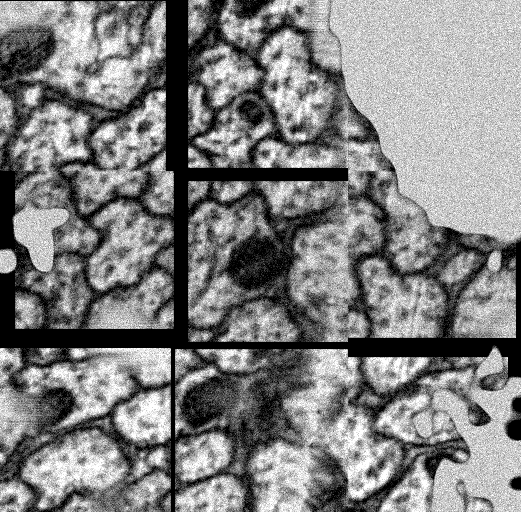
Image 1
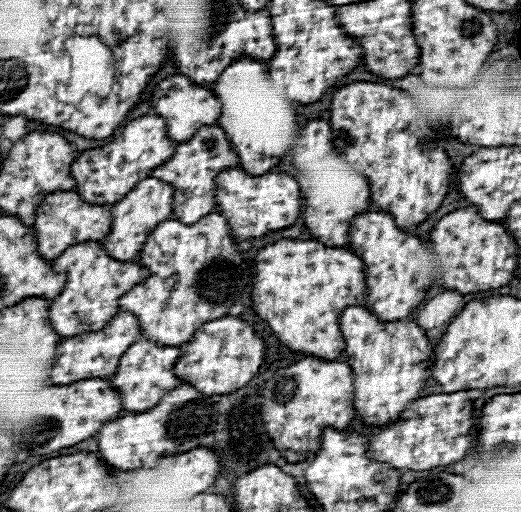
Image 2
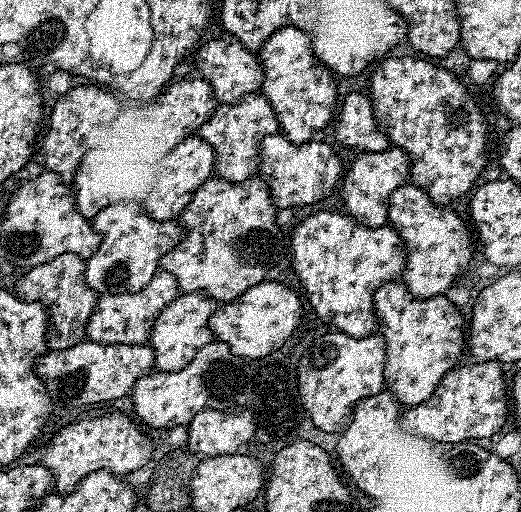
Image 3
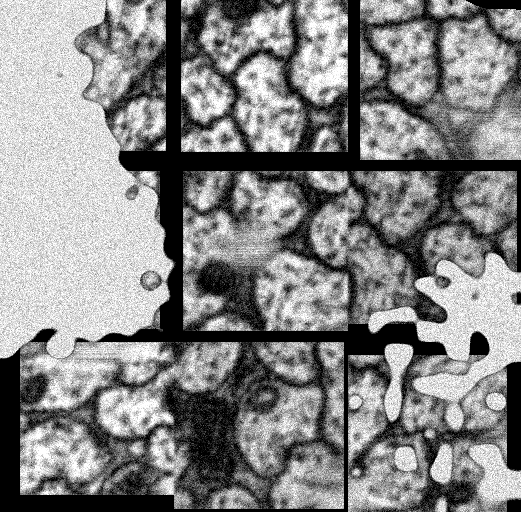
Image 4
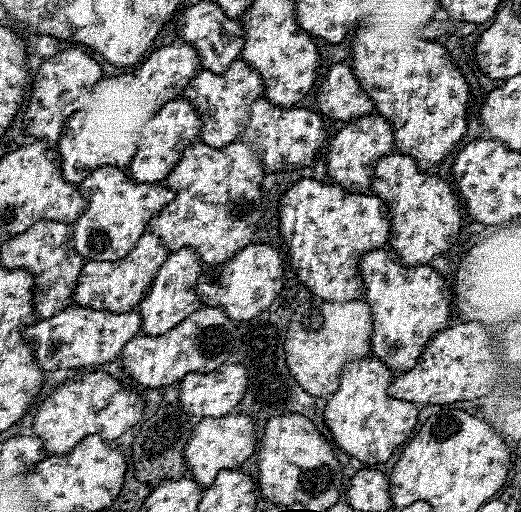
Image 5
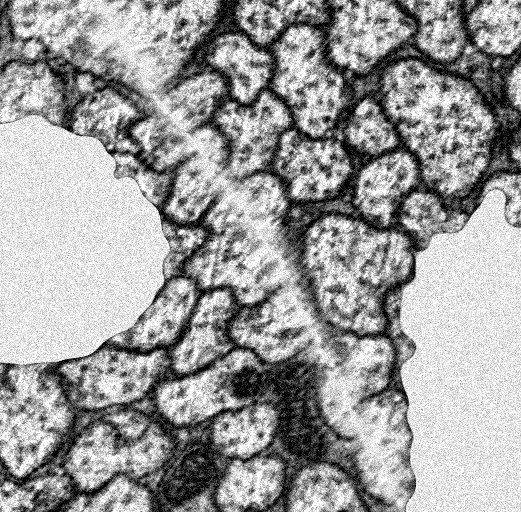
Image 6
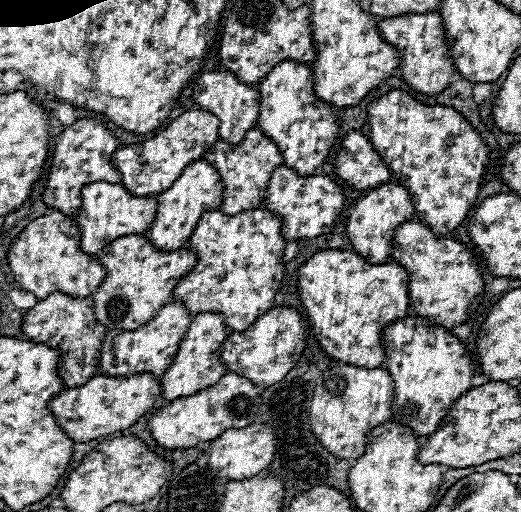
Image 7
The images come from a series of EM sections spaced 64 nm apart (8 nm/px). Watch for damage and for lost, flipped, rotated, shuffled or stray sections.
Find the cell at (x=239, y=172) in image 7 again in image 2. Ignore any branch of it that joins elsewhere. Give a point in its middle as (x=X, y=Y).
(x=192, y=171)

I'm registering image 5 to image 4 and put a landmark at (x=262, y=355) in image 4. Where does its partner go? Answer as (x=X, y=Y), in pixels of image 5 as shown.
(x=301, y=276)

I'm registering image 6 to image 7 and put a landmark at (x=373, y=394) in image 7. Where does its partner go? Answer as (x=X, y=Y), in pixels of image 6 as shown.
(x=377, y=362)

